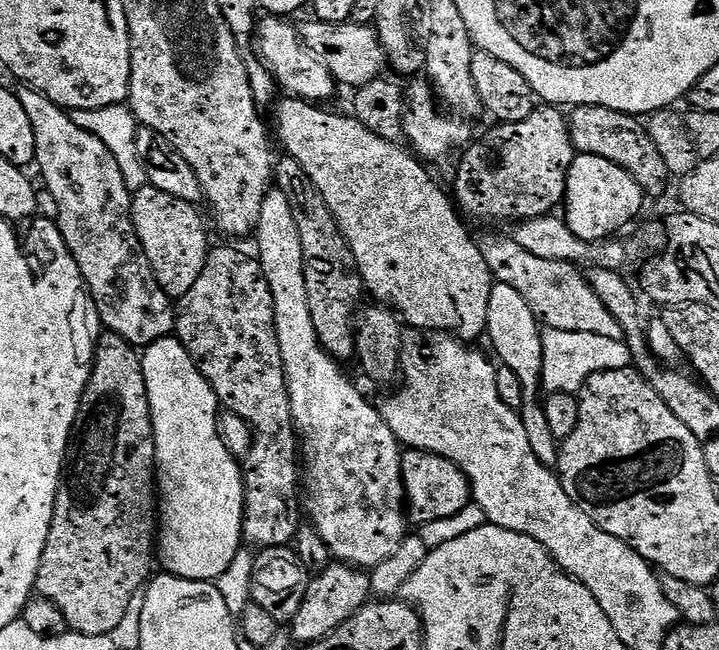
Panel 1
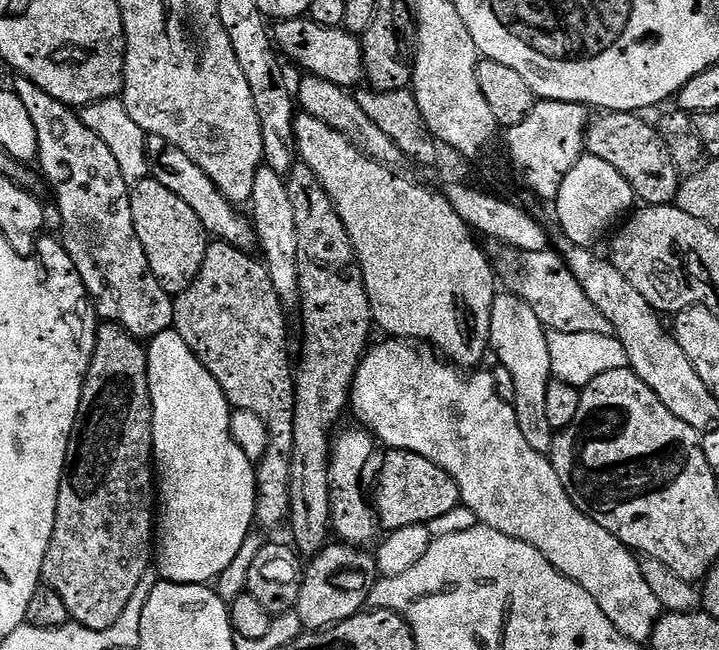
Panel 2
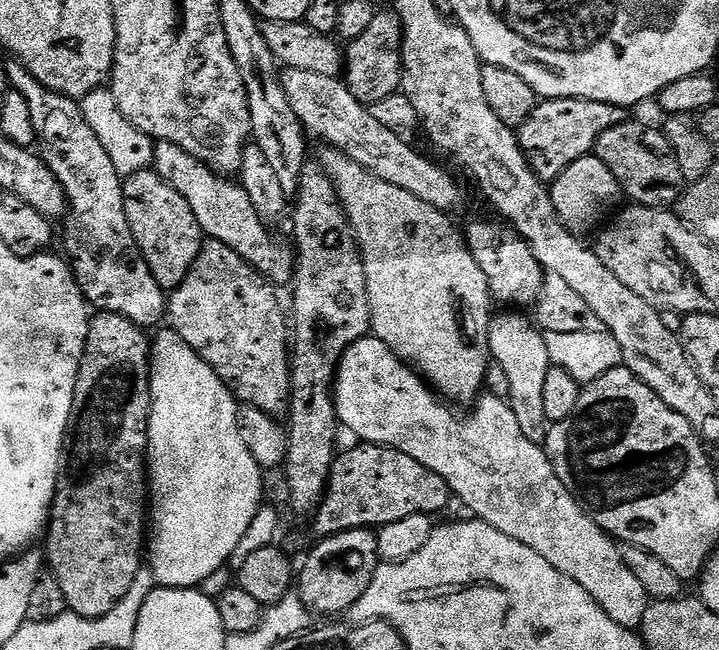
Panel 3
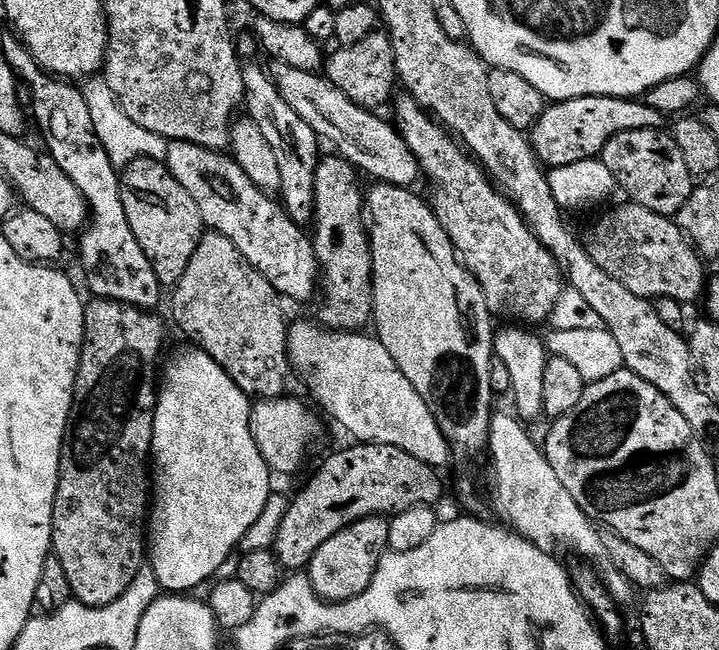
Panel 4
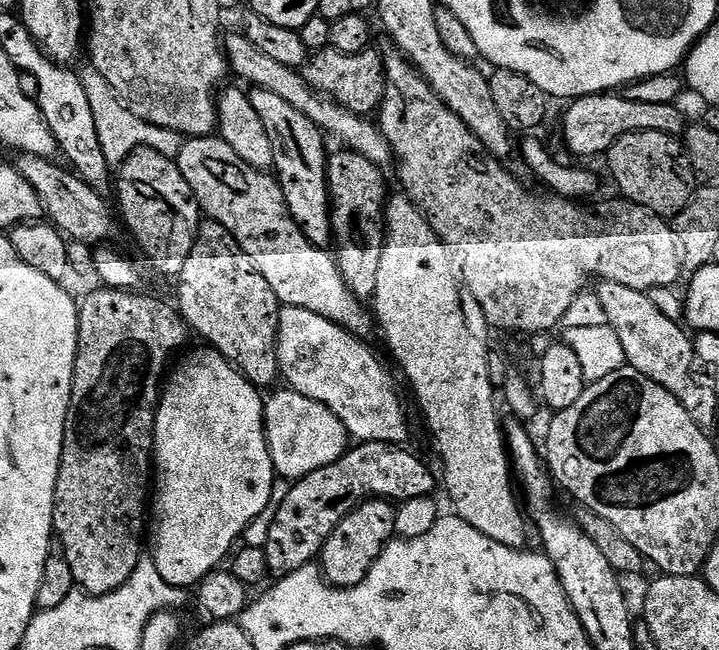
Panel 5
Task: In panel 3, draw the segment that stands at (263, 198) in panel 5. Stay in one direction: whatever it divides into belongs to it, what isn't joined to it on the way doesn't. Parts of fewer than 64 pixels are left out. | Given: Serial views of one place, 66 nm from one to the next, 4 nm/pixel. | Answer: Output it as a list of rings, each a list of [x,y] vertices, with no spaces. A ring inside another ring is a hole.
[[[165,140],[157,143],[154,170],[167,184],[172,184],[174,190],[178,190],[178,194],[182,194],[182,198],[186,198],[186,202],[190,202],[190,210],[194,210],[194,218],[198,218],[198,226],[204,231],[207,239],[217,240],[226,246],[230,246],[230,250],[234,250],[245,262],[255,266],[273,284],[283,286],[283,284],[291,285],[293,283],[296,271],[296,256],[294,255],[293,245],[289,241],[287,244],[286,241],[279,240],[268,229],[271,227],[256,213],[254,206],[250,202],[250,194],[246,194],[242,183],[220,175],[213,168],[207,168],[198,158],[186,154],[186,150],[174,146],[174,142],[166,142]]]

